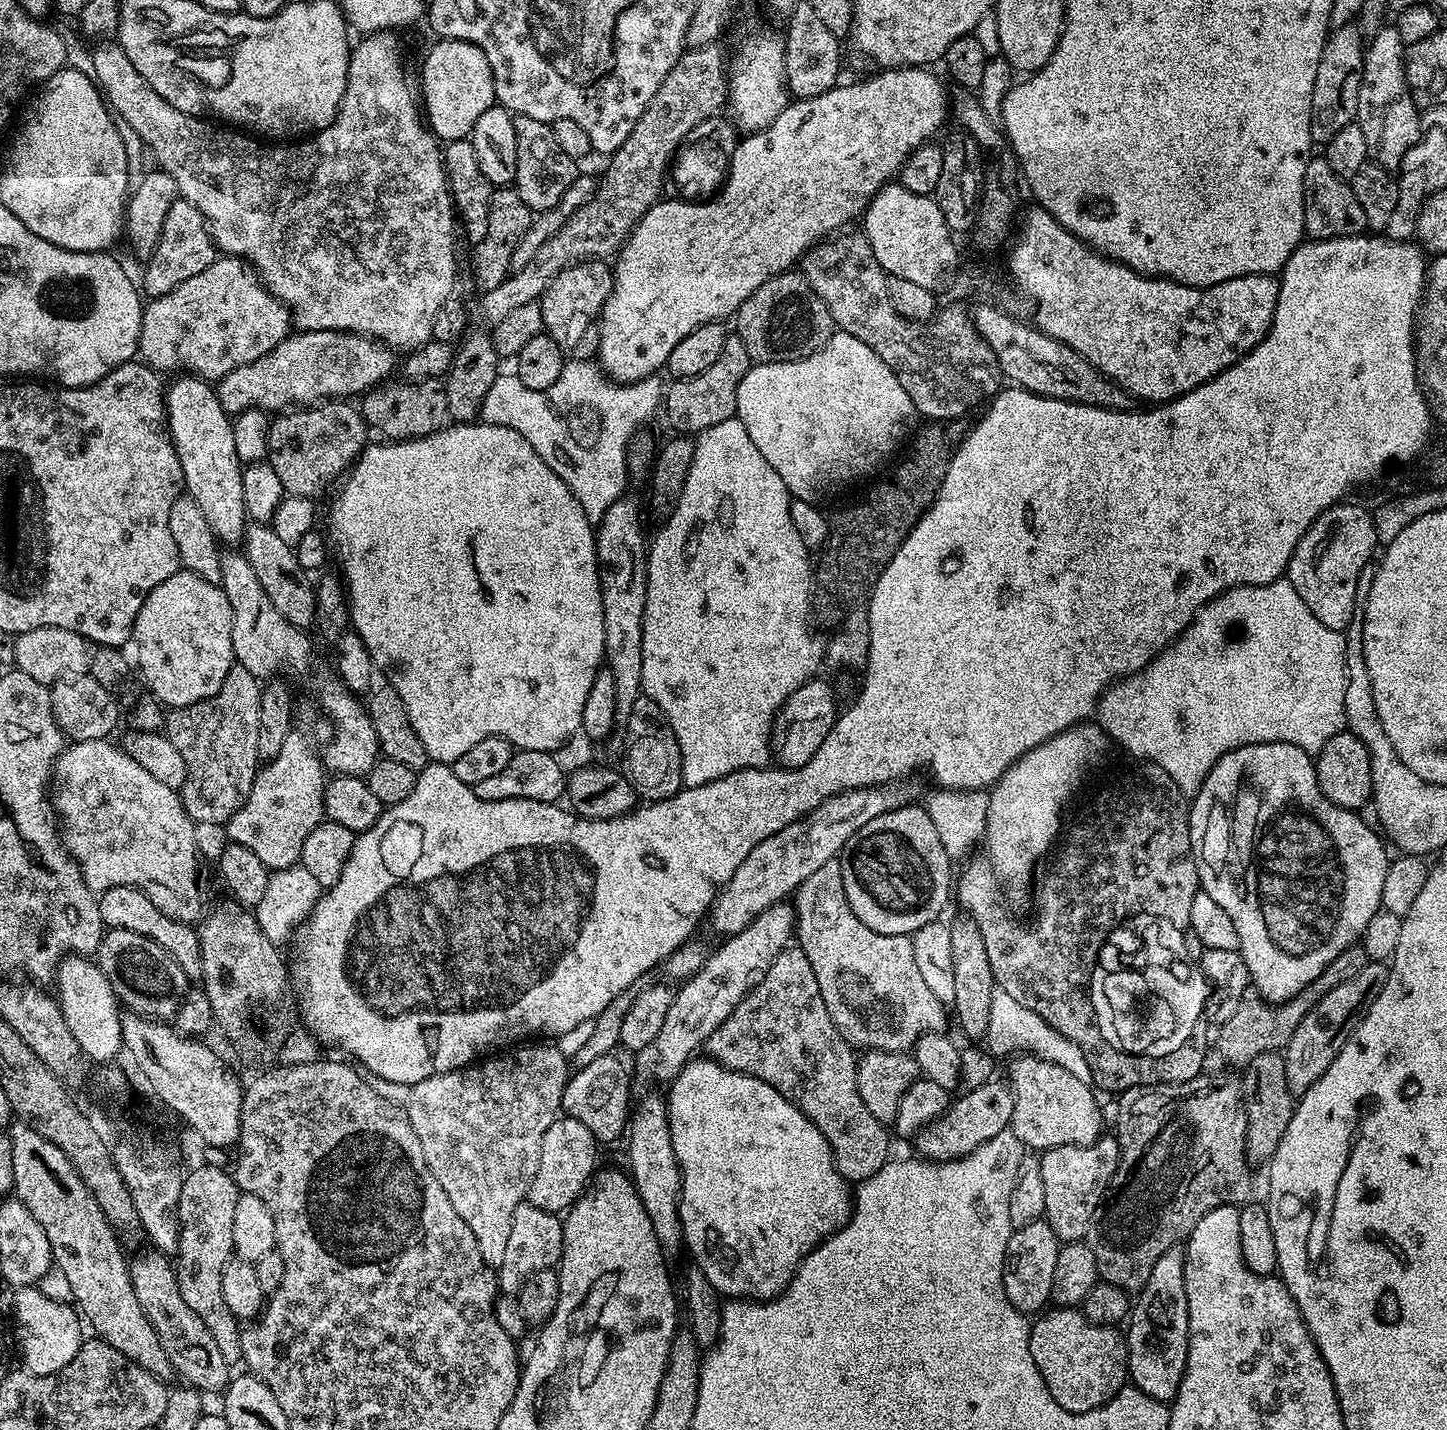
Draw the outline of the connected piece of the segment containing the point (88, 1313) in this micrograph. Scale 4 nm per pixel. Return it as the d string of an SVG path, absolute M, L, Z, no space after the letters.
M16 1122L7 1129L10 1138L14 1142L14 1196L24 1203L26 1210L38 1218L42 1230L46 1230L46 1238L50 1242L52 1251L52 1262L55 1267L66 1274L66 1279L70 1281L70 1290L72 1291L72 1300L75 1307L82 1313L83 1319L89 1324L92 1323L93 1333L98 1334L99 1339L105 1340L114 1350L126 1354L138 1366L150 1374L161 1378L168 1378L173 1375L172 1363L162 1350L162 1342L150 1324L150 1318L142 1310L137 1296L134 1294L134 1286L130 1282L128 1273L129 1261L124 1260L124 1252L120 1249L121 1237L115 1228L110 1226L106 1214L98 1206L94 1194L78 1178L78 1170L70 1166L70 1158L54 1146L54 1142L42 1138L38 1130L34 1130L30 1125L23 1122Z

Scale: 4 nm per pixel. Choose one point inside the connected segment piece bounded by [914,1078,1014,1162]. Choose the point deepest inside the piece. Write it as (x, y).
(986, 1110)

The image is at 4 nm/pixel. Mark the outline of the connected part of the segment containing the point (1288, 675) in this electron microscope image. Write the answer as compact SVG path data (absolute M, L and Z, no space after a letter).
M1281 578L1269 584L1258 586L1243 584L1237 588L1228 588L1214 597L1192 617L1187 628L1147 666L1140 669L1139 672L1133 672L1131 676L1123 677L1109 684L1097 699L1094 716L1113 745L1121 744L1130 755L1137 756L1135 758L1137 761L1162 766L1162 770L1166 770L1166 774L1174 778L1178 790L1182 790L1185 797L1191 798L1196 795L1202 782L1206 782L1206 774L1210 774L1214 762L1218 762L1222 754L1235 748L1262 742L1286 742L1306 750L1309 754L1319 752L1322 746L1326 746L1326 742L1330 742L1330 738L1334 738L1334 734L1345 731L1348 723L1344 713L1347 681L1345 633L1330 630L1330 626L1322 626L1322 622L1318 622L1318 618L1310 614L1310 606L1302 602L1298 590L1294 590L1294 586L1287 578Z

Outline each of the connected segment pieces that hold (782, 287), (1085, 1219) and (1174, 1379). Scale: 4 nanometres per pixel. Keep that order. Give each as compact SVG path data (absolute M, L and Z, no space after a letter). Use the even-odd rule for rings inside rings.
M789 270L772 276L734 314L735 335L742 338L746 354L758 364L777 364L809 356L832 337L834 325L826 302L814 294L808 279L799 271Z
M1104 1134L1086 1146L1058 1146L1040 1156L1042 1183L1046 1193L1043 1219L1062 1242L1080 1242L1087 1237L1088 1227L1098 1215L1098 1209L1109 1191L1112 1175L1118 1170L1120 1143L1115 1135Z
M1183 1247L1166 1250L1166 1254L1154 1262L1154 1270L1150 1270L1146 1286L1135 1297L1127 1324L1128 1375L1131 1383L1150 1394L1150 1398L1171 1402L1184 1377L1188 1353L1188 1303Z

